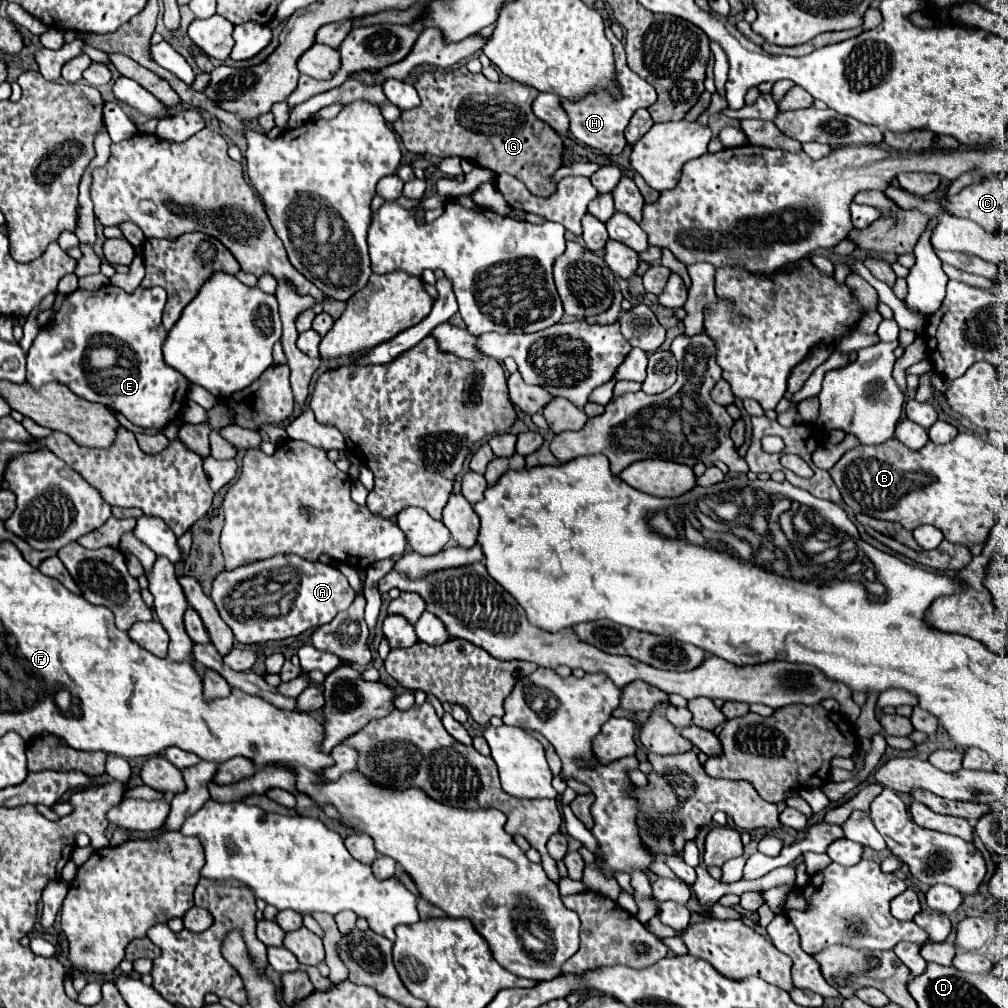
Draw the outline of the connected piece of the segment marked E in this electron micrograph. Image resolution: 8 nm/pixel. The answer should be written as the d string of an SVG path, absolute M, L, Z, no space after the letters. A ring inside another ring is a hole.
M103 285L97 291L77 289L65 295L63 305L49 321L49 325L41 327L35 337L29 353L27 353L27 383L33 387L41 387L49 381L59 381L67 385L77 397L83 397L91 403L101 403L105 407L113 407L123 413L135 427L145 431L159 431L175 421L181 413L181 407L187 401L189 381L181 377L175 369L169 369L161 359L161 345L167 339L167 331L161 325L161 313L165 307L167 295L163 287L137 287L133 293L125 293L115 285ZM93 347L111 347L117 353L117 361L113 367L91 371L91 363L87 359Z

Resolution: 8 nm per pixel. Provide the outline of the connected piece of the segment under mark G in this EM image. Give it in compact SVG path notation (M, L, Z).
M465 65L457 67L457 69L433 69L433 71L423 71L417 75L417 81L413 83L419 97L421 97L421 105L415 109L407 109L401 111L401 117L393 123L393 129L399 133L403 145L407 151L415 153L415 155L435 155L435 157L463 157L473 161L479 167L491 169L493 173L509 173L513 177L517 177L519 181L523 181L527 185L527 189L537 195L537 197L549 197L555 193L555 183L553 183L553 175L555 171L563 165L563 155L565 155L565 145L563 139L543 121L539 121L539 129L537 129L537 117L531 111L531 103L535 101L535 97L539 95L537 91L529 91L525 89L525 97L517 91L519 85L515 83L493 83L487 77L483 77L481 73L471 73Z

